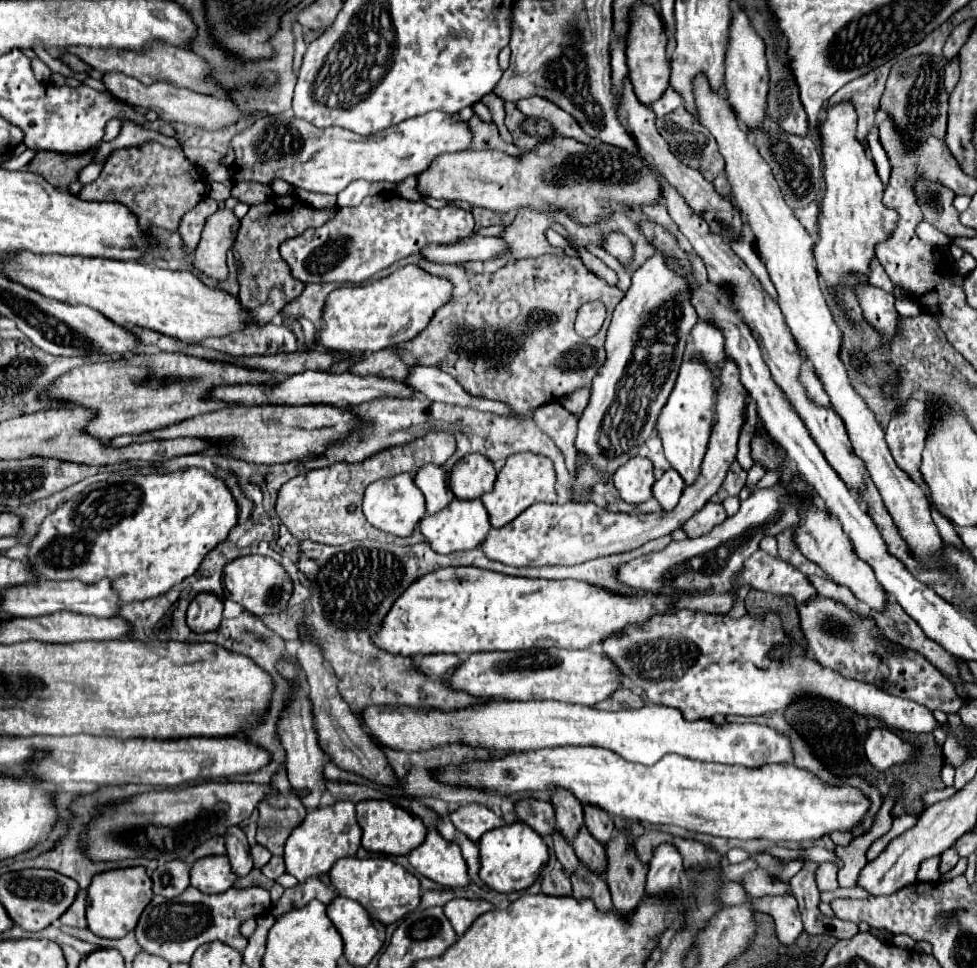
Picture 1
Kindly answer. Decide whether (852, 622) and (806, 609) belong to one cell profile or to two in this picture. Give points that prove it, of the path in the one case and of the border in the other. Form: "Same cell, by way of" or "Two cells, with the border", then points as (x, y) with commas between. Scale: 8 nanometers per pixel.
Same cell, by way of (828, 609)

